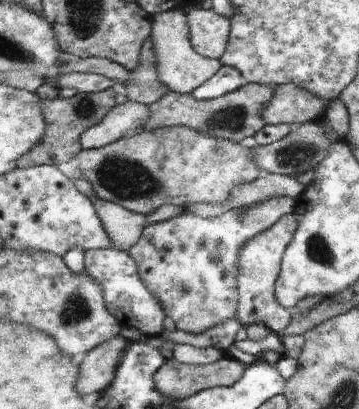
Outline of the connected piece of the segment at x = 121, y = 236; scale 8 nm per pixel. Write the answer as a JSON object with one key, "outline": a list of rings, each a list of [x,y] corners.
{"outline":[[[77,179],[74,184],[81,193],[92,199],[97,214],[114,242],[114,248],[127,252],[139,242],[146,226],[149,225],[144,214],[131,212],[117,203],[97,196],[97,192],[88,180]]]}

